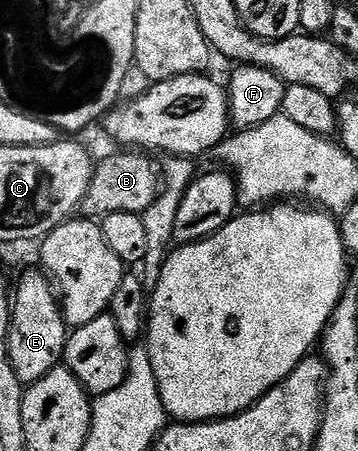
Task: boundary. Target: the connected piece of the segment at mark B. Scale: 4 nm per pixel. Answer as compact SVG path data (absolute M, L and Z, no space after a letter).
M120 152L112 154L95 163L92 168L90 188L86 188L86 196L82 210L89 219L99 220L110 216L110 212L134 212L143 216L154 204L162 189L162 174L144 152Z

